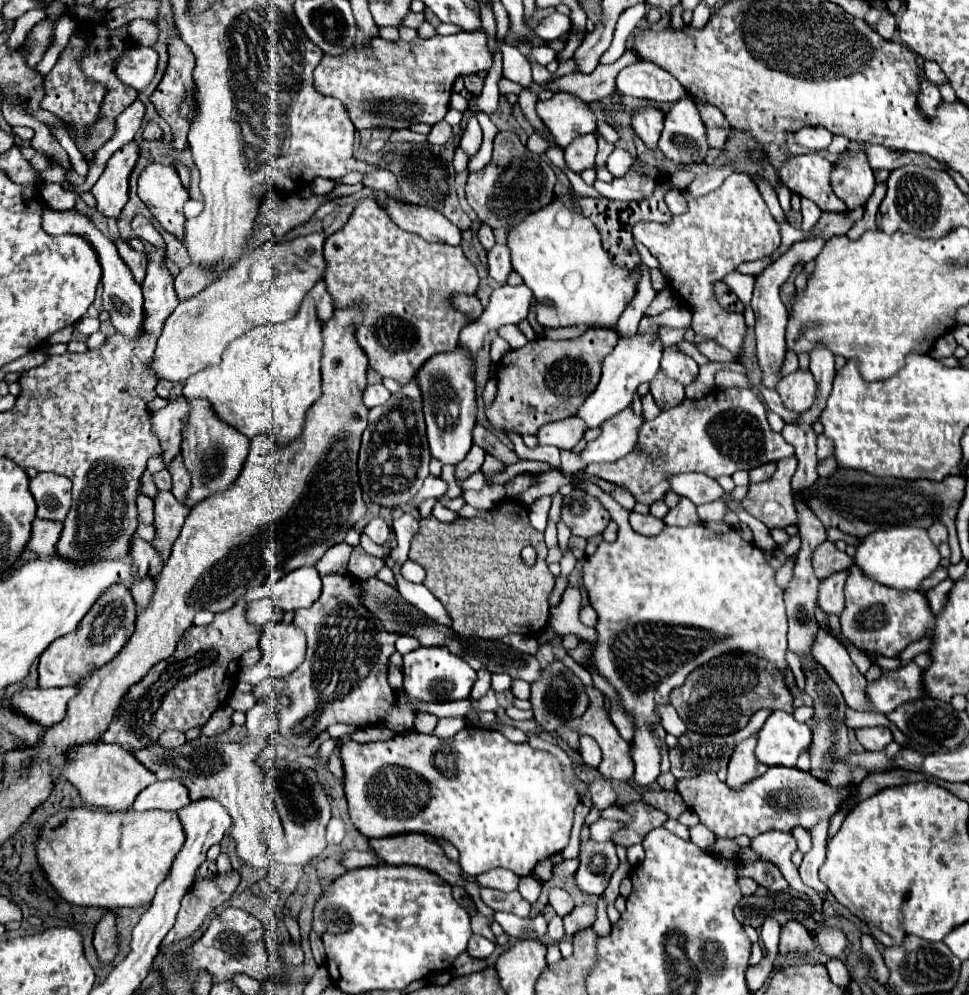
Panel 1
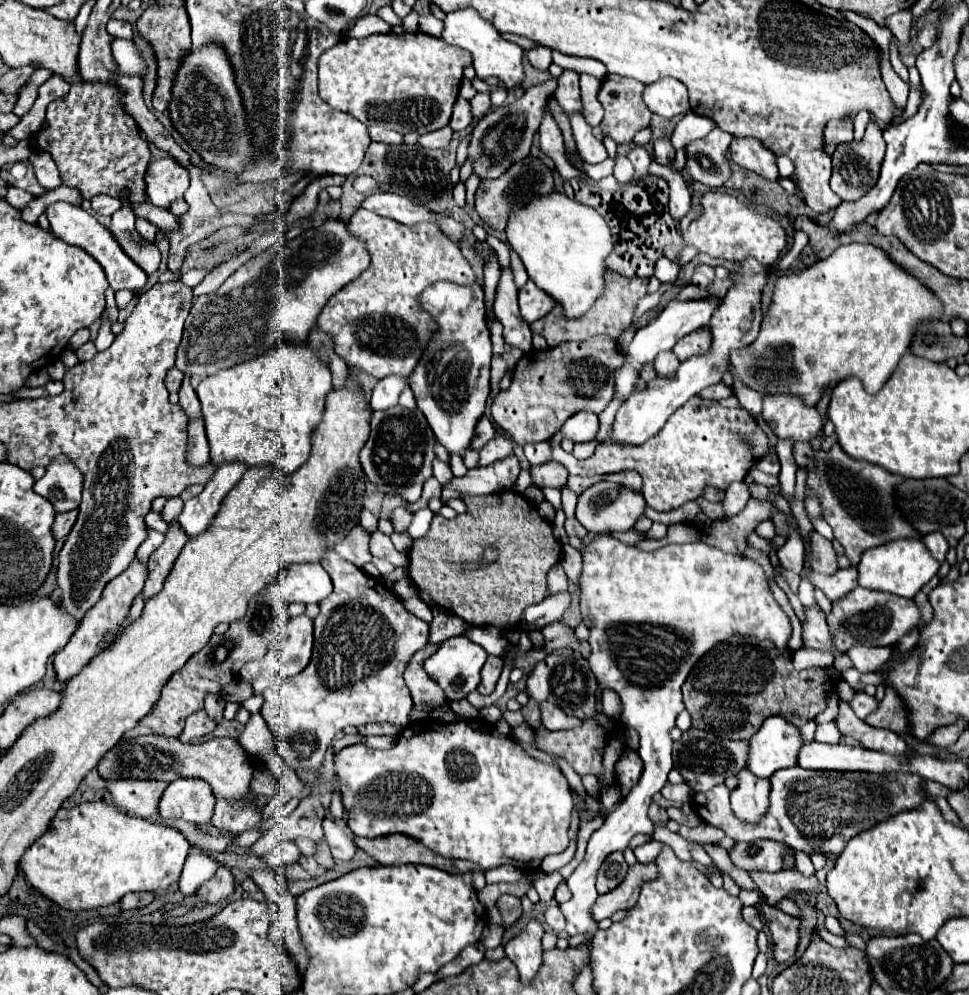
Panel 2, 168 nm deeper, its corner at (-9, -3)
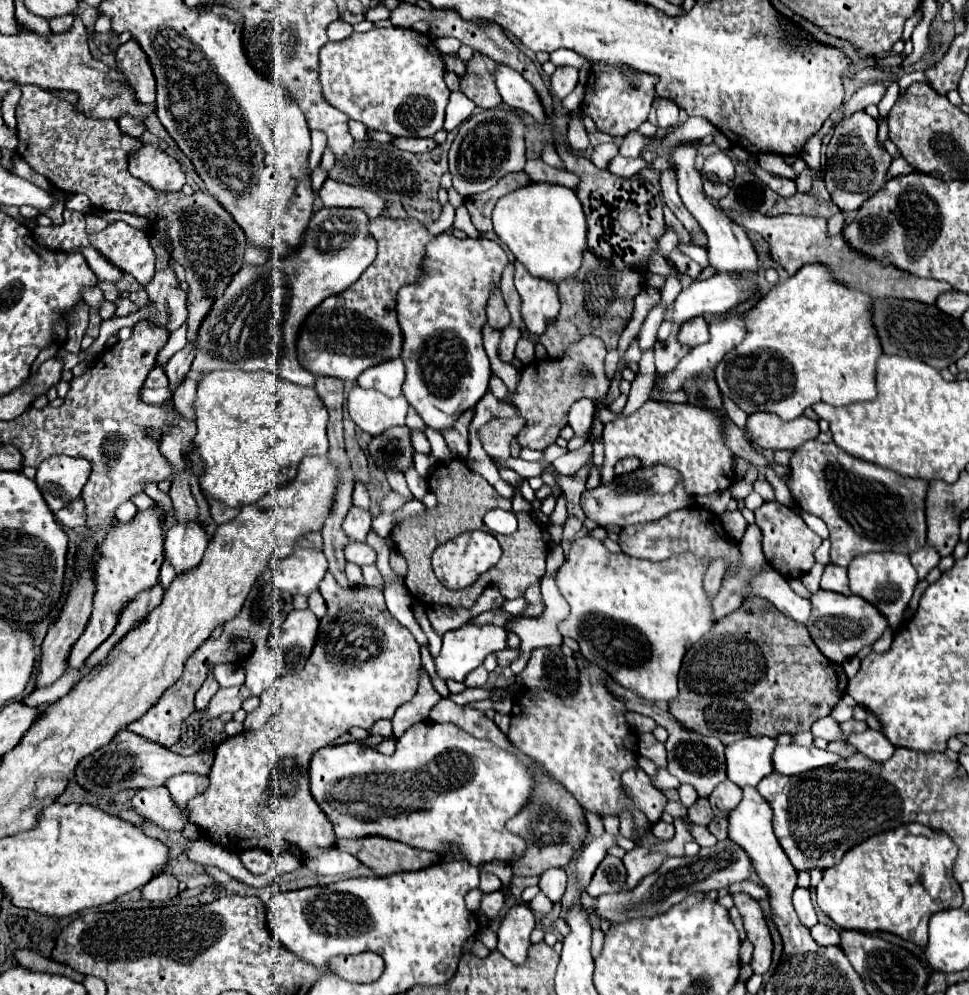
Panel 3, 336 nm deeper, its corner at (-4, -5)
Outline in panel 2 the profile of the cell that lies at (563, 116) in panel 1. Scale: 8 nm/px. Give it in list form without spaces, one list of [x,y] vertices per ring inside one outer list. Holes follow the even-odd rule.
[[[564,70],[562,76],[558,78],[558,86],[556,86],[556,90],[554,90],[554,98],[556,98],[558,104],[566,110],[566,114],[570,114],[570,112],[580,112],[580,110],[582,110],[578,78],[580,78],[580,74],[574,72],[574,70]]]

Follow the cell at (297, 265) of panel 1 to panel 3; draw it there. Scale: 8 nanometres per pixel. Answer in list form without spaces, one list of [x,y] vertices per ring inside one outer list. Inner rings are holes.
[[[321,208],[313,214],[303,240],[297,248],[289,250],[289,254],[277,258],[271,256],[263,266],[251,266],[245,264],[229,282],[225,294],[217,298],[203,318],[197,340],[193,342],[195,360],[193,370],[195,372],[213,372],[213,370],[229,370],[229,368],[241,368],[241,370],[271,370],[277,372],[281,378],[293,382],[293,384],[305,384],[313,386],[315,376],[307,372],[299,360],[297,360],[297,340],[299,330],[305,322],[305,318],[317,308],[325,298],[343,292],[349,288],[357,278],[367,270],[367,266],[375,260],[377,244],[367,232],[367,216],[361,210],[353,208]]]

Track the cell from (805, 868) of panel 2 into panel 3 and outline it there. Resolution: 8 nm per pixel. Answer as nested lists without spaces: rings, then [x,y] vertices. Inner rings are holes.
[[[795,888],[795,894],[793,894],[793,904],[795,904],[795,912],[799,916],[799,920],[811,928],[817,924],[817,914],[815,914],[815,908],[811,904],[811,896],[809,896],[809,888]]]

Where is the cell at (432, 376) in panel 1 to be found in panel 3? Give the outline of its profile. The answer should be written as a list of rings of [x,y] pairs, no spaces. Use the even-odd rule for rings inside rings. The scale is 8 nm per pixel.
[[[439,234],[427,246],[427,260],[425,260],[427,274],[421,280],[403,286],[397,294],[397,314],[405,336],[401,360],[407,370],[403,396],[417,410],[423,422],[435,428],[437,432],[451,428],[457,422],[457,418],[463,412],[475,408],[475,404],[487,392],[491,368],[489,368],[489,358],[483,350],[481,328],[487,322],[485,306],[491,288],[499,284],[501,272],[507,266],[507,262],[509,262],[507,254],[497,242],[491,242],[487,238],[459,240],[449,234]]]

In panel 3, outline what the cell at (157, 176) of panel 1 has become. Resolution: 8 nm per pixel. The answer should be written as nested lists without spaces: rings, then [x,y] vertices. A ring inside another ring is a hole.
[[[143,144],[129,160],[129,172],[157,192],[179,192],[187,182],[181,164],[155,146]]]

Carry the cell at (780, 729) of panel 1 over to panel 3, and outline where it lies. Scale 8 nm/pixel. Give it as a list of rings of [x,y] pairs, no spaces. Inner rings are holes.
[[[749,736],[739,742],[725,746],[727,756],[727,778],[737,786],[757,786],[765,776],[773,772],[773,750],[775,738]]]

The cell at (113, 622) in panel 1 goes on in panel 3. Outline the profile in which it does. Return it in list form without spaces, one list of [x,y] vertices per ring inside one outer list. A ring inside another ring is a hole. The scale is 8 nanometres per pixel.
[[[159,508],[137,512],[135,520],[119,522],[117,528],[109,532],[105,540],[101,540],[99,558],[97,558],[97,588],[95,588],[95,598],[93,598],[93,614],[81,638],[71,646],[71,652],[67,656],[69,668],[81,668],[87,656],[113,632],[117,624],[117,616],[123,610],[123,606],[131,598],[135,598],[139,590],[157,584],[159,568],[163,562],[163,540],[165,536],[161,528]]]

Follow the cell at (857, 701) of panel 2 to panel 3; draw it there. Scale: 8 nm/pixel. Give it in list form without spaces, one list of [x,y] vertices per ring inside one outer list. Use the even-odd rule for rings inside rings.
[[[845,694],[841,700],[839,700],[839,704],[833,708],[833,718],[837,720],[837,722],[845,722],[845,720],[849,720],[849,718],[853,718],[853,708],[855,708],[855,700],[849,696],[849,694]]]

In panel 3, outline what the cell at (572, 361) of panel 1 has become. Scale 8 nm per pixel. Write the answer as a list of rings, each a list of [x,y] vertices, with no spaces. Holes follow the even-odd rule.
[[[589,334],[579,342],[569,344],[563,358],[557,360],[533,360],[521,368],[521,380],[517,390],[511,396],[511,404],[519,410],[519,416],[525,418],[523,430],[517,434],[517,440],[523,448],[545,450],[559,436],[559,430],[567,422],[569,408],[581,400],[589,398],[599,402],[609,390],[609,378],[605,374],[605,344],[601,338]]]

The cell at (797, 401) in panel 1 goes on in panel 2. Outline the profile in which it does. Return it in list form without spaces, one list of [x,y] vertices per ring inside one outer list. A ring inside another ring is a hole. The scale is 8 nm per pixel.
[[[792,394],[766,396],[762,420],[778,438],[792,442],[810,442],[824,426],[816,408],[804,406],[804,402]]]

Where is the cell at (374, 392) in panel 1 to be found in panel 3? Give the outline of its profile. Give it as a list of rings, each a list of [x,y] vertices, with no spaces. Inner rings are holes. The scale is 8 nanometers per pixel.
[[[389,360],[389,364],[381,364],[381,368],[369,368],[365,376],[361,376],[359,386],[365,390],[377,390],[387,398],[401,396],[401,386],[405,380],[405,368],[401,360]]]

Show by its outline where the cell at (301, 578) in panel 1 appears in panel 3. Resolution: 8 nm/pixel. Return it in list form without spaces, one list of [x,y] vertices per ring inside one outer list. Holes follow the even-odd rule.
[[[297,548],[293,556],[271,562],[267,576],[281,592],[289,592],[291,596],[309,596],[319,588],[325,572],[327,560],[321,552]]]

